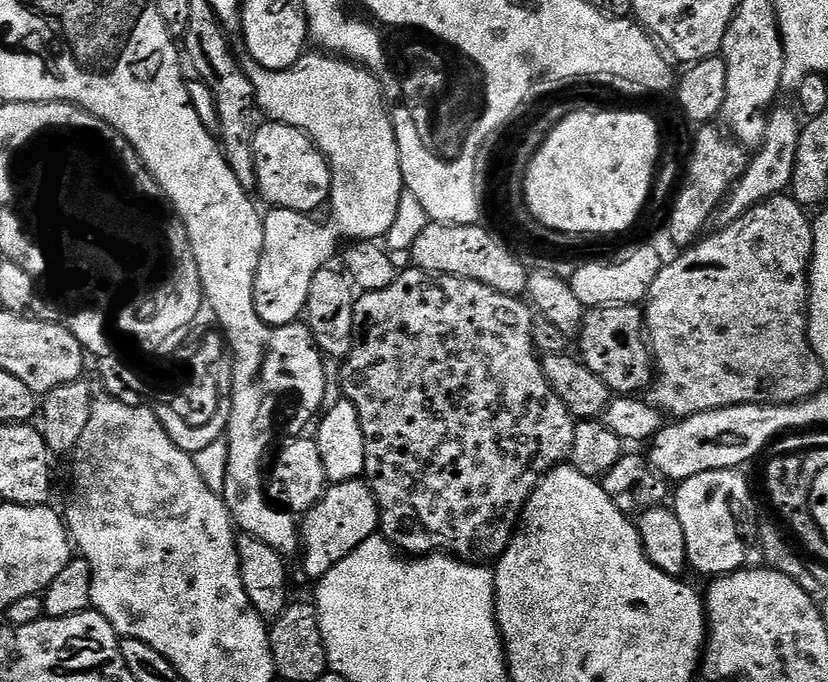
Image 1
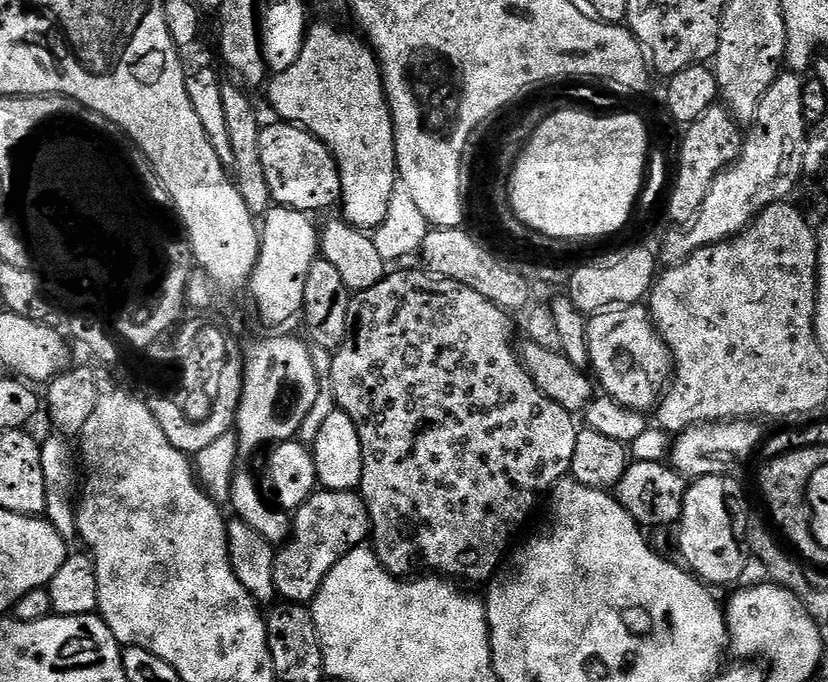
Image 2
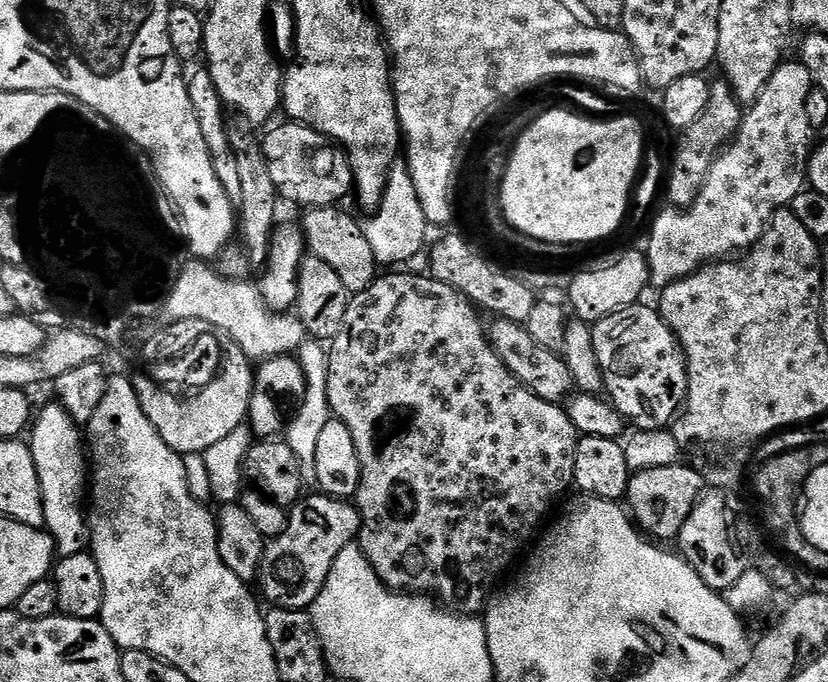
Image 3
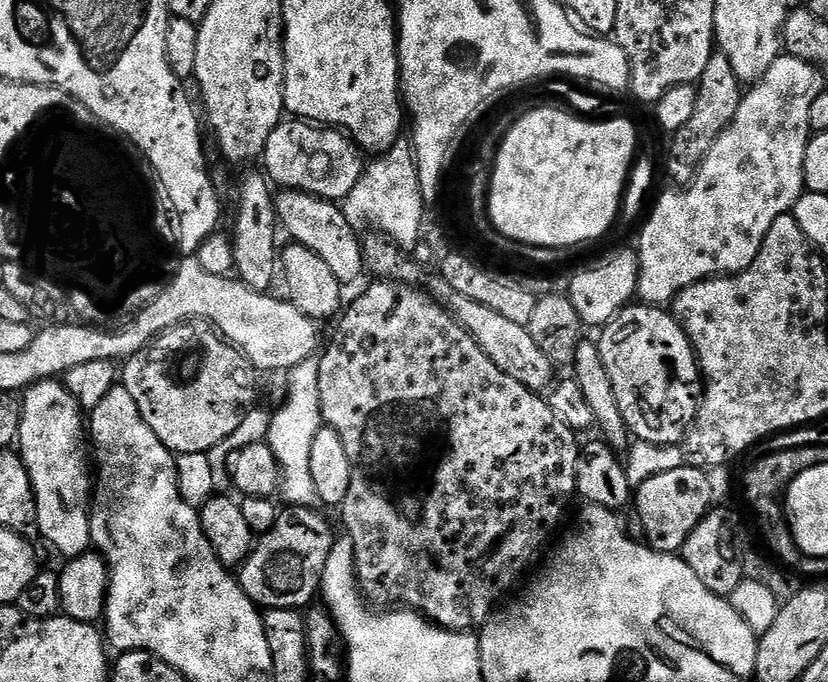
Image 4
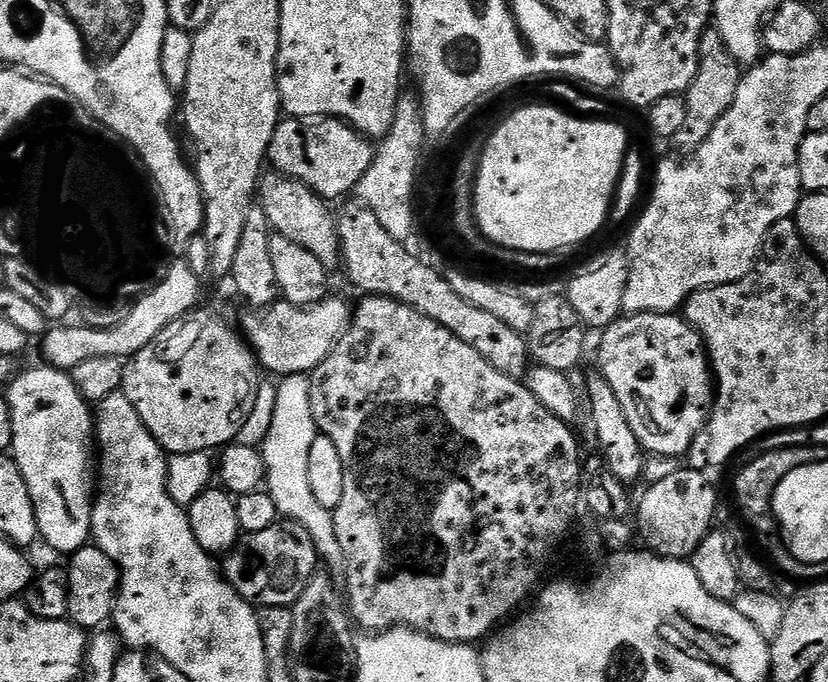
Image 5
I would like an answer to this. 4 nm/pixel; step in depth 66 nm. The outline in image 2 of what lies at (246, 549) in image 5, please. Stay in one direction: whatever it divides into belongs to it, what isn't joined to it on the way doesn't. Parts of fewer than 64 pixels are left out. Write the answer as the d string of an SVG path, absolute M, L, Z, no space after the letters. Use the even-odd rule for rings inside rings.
M317 490L301 508L296 509L291 521L292 531L274 558L274 586L277 597L281 601L289 604L307 605L315 600L316 591L323 588L326 574L330 574L330 570L334 570L337 562L347 552L361 547L369 539L372 523L359 491L343 492L342 490L334 490L333 492Z

